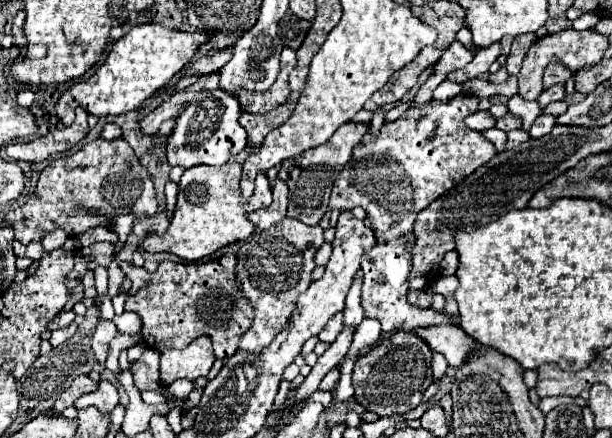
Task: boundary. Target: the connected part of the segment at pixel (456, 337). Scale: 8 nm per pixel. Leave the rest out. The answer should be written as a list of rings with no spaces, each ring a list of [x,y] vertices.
[[[437,325],[427,329],[415,329],[413,333],[423,337],[423,341],[427,341],[433,351],[445,355],[445,359],[453,367],[461,367],[463,363],[467,363],[467,357],[471,357],[471,353],[485,349],[477,341],[471,341],[471,337],[467,337],[459,325]]]

